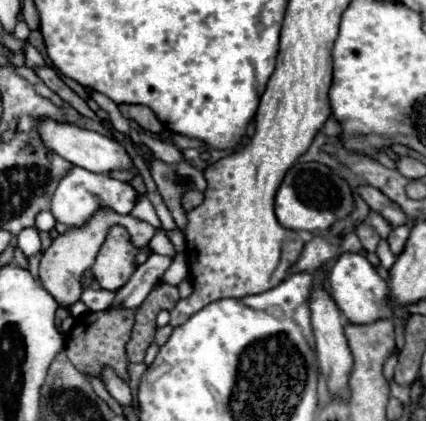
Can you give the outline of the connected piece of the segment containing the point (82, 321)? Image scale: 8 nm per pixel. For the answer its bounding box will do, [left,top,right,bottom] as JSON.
[66,306,134,382]

